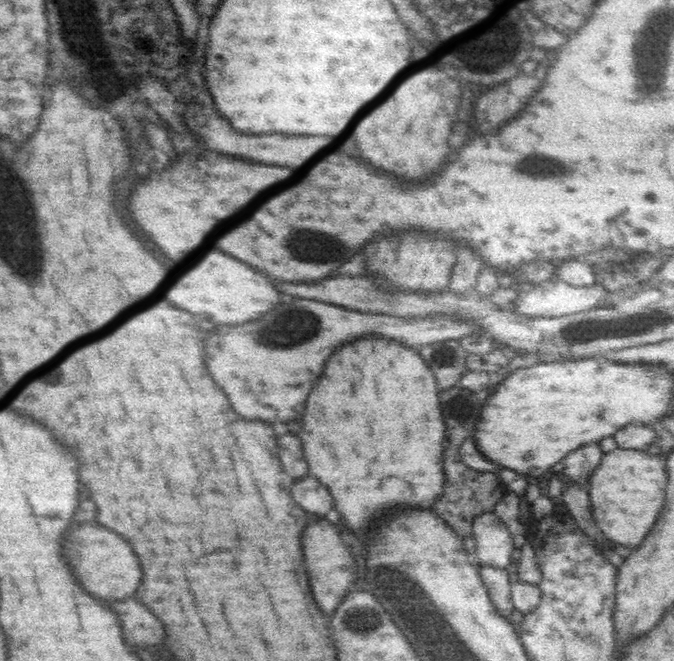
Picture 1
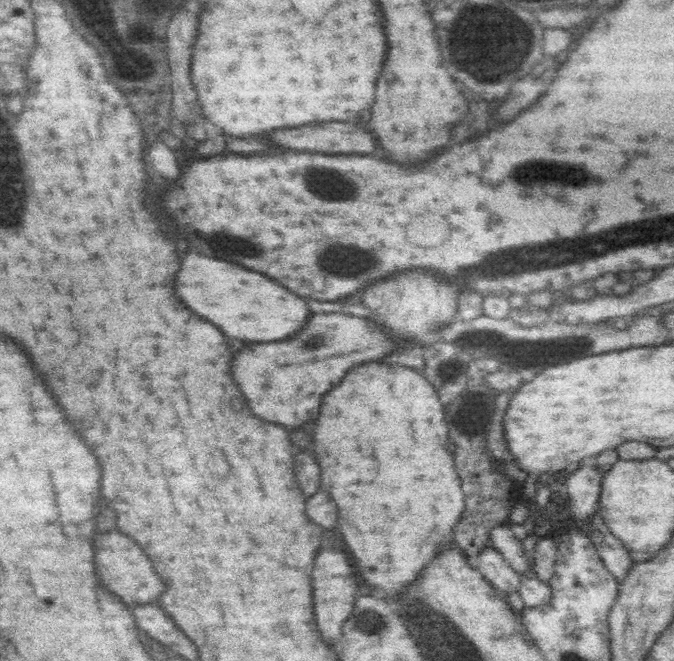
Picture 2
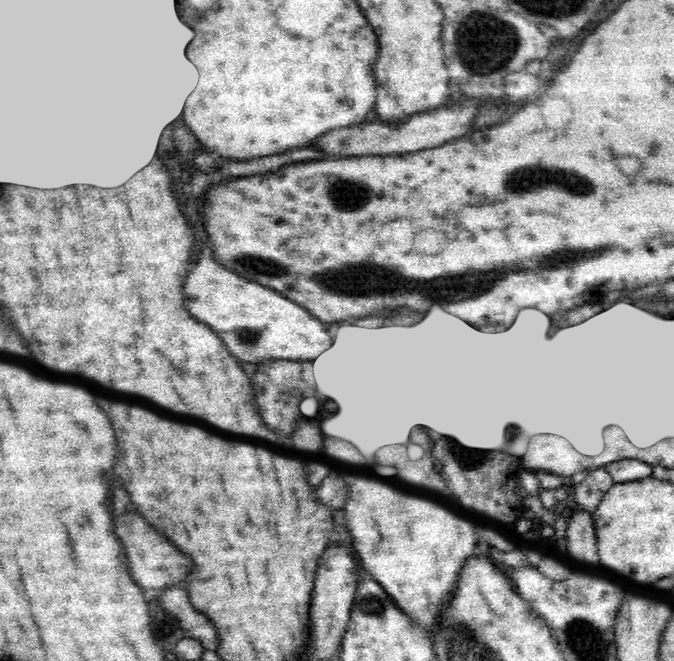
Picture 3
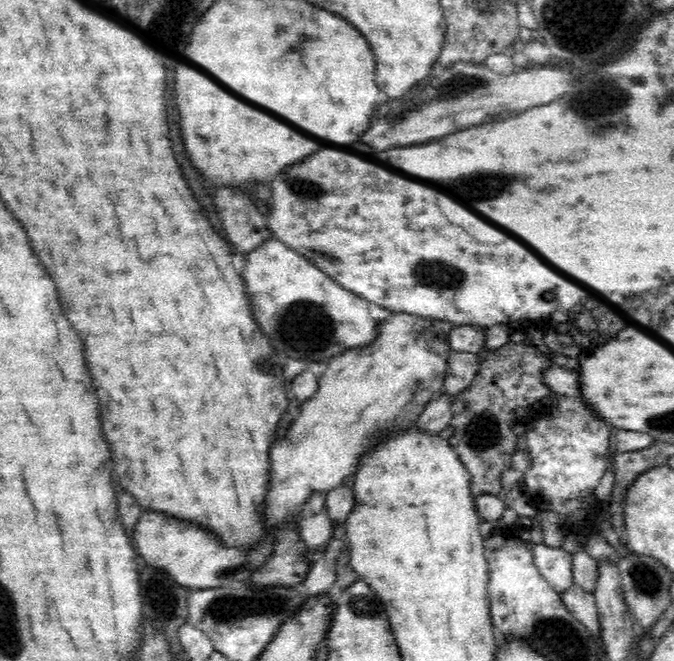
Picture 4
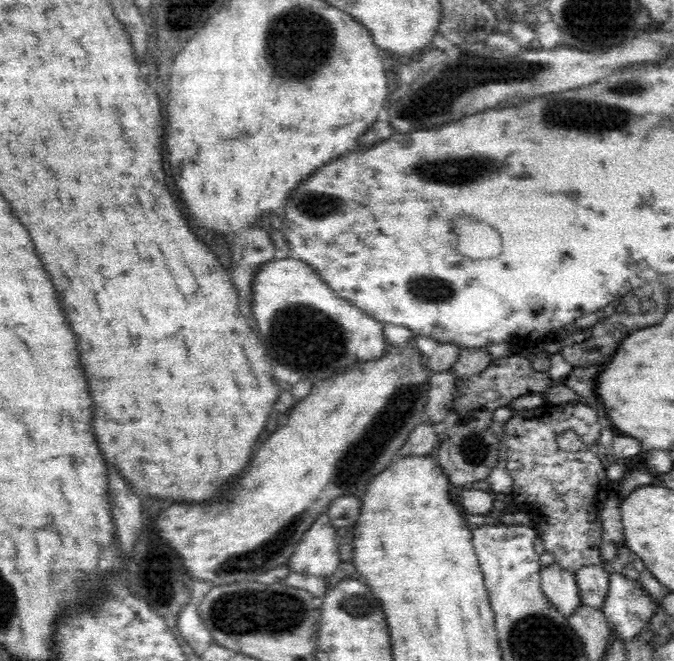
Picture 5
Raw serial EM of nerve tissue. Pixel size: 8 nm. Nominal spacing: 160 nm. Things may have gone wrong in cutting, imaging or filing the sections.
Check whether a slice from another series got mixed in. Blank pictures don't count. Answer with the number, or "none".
none

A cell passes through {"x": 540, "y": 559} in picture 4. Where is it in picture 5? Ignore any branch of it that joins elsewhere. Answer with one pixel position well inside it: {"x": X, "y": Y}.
{"x": 559, "y": 585}

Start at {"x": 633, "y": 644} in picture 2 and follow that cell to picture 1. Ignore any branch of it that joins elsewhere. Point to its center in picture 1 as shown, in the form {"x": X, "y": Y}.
{"x": 648, "y": 584}

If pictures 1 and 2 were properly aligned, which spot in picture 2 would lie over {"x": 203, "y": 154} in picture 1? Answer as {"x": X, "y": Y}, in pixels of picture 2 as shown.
{"x": 194, "y": 141}

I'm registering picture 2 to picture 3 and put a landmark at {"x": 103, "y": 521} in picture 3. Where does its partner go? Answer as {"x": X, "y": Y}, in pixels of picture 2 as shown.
{"x": 97, "y": 536}

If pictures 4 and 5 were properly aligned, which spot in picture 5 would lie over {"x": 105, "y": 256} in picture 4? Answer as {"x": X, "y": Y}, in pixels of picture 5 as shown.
{"x": 100, "y": 264}

